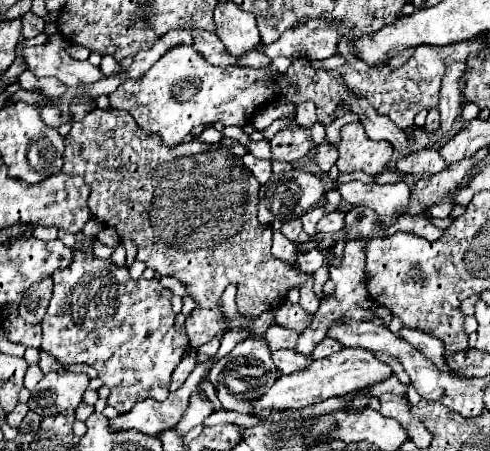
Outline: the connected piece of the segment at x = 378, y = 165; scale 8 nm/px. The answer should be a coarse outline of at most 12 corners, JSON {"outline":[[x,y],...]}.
{"outline":[[341,128],[339,172],[377,176],[393,148],[375,142],[365,128]]}

